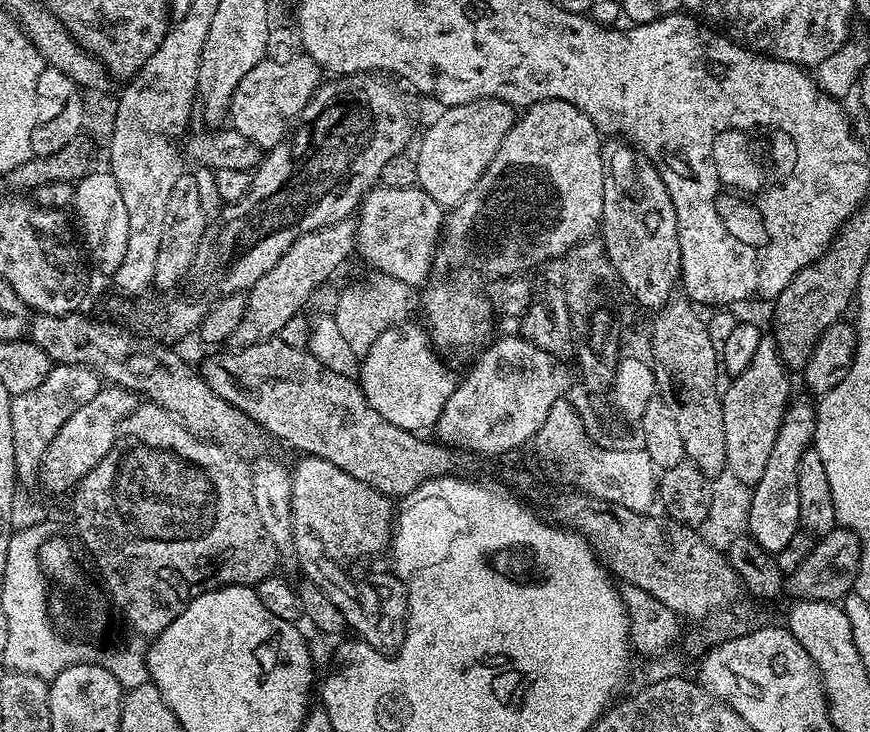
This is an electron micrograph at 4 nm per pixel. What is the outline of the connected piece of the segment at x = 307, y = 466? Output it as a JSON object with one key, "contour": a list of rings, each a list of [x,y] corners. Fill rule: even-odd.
{"contour":[[[305,455],[297,462],[296,468],[291,469],[292,477],[292,524],[293,524],[293,542],[291,547],[296,550],[296,560],[300,563],[300,568],[304,571],[303,575],[307,579],[313,580],[323,592],[328,595],[330,602],[334,602],[334,606],[338,606],[338,610],[342,610],[342,618],[345,625],[349,629],[352,628],[359,639],[364,640],[370,646],[374,646],[374,650],[395,654],[400,650],[400,644],[404,641],[404,633],[406,631],[406,601],[408,599],[408,589],[404,586],[404,581],[396,575],[395,571],[384,569],[384,563],[387,565],[390,560],[390,545],[392,542],[392,534],[394,531],[394,504],[387,496],[383,496],[378,490],[374,490],[370,486],[366,486],[366,482],[358,482],[358,478],[350,478],[350,474],[346,474],[342,470],[338,470],[338,466],[334,466],[334,462],[326,462],[317,456]]]}

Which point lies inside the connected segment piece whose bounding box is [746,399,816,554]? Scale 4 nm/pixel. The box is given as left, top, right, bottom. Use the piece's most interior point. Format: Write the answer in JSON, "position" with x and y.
{"position":[773,518]}

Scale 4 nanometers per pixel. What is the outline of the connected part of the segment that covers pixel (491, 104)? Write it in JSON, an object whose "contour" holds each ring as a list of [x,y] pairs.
{"contour":[[[475,100],[465,104],[453,104],[441,112],[444,113],[425,130],[424,137],[420,140],[420,149],[414,152],[417,166],[416,184],[426,190],[426,194],[430,194],[430,198],[434,198],[434,202],[438,202],[441,208],[450,210],[455,204],[462,202],[462,198],[466,198],[470,190],[474,190],[478,178],[482,178],[494,154],[498,154],[502,138],[506,138],[506,134],[515,124],[518,112],[512,105],[501,100]]]}

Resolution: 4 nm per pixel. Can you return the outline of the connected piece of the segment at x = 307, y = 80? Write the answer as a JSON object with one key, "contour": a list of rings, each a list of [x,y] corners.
{"contour":[[[307,54],[299,55],[289,60],[263,59],[238,82],[234,90],[227,113],[231,127],[236,128],[238,134],[246,134],[246,138],[262,150],[270,150],[280,144],[290,125],[322,83],[322,70],[318,65]]]}

